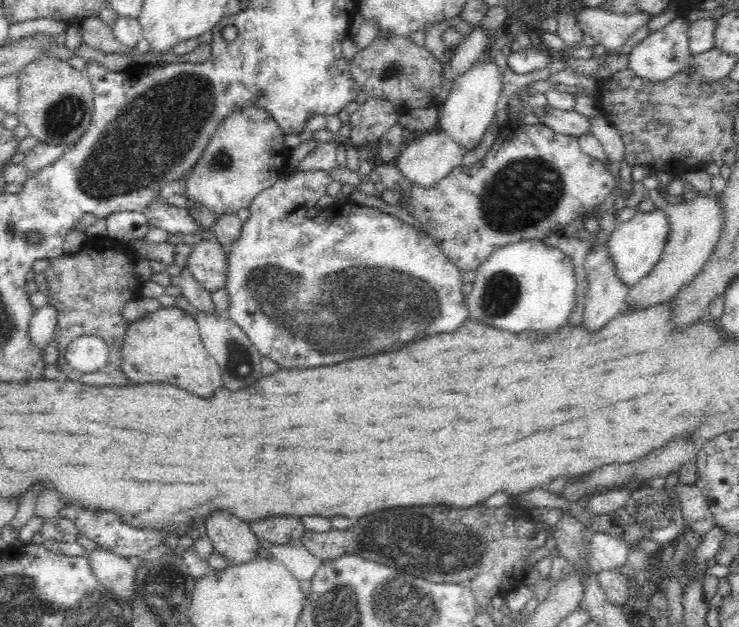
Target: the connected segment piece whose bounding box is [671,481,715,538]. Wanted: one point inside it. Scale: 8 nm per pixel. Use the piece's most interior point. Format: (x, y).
(696, 513)

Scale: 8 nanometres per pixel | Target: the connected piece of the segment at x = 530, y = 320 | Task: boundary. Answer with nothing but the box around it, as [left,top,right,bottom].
[465,240,576,334]

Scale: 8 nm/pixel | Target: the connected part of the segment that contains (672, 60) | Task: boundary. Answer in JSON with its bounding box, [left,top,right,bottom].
[627,17,693,82]

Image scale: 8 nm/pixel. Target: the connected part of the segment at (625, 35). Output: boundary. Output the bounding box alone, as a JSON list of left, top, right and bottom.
[574,5,652,52]

